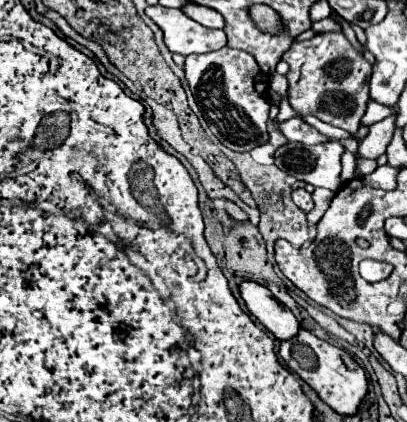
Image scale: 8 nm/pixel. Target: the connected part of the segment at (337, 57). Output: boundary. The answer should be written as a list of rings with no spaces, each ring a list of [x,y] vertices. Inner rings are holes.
[[[318,33],[310,41],[294,39],[292,47],[282,55],[282,59],[290,65],[286,73],[288,101],[296,113],[316,115],[320,121],[346,129],[348,133],[358,131],[370,99],[368,83],[372,65],[368,65],[368,61],[354,51],[342,33]]]

